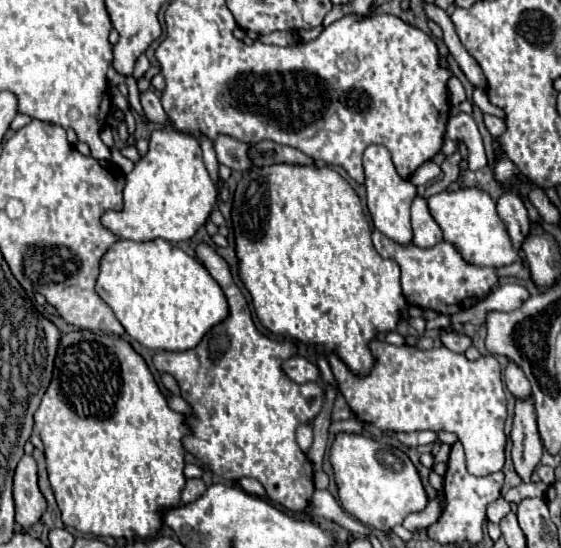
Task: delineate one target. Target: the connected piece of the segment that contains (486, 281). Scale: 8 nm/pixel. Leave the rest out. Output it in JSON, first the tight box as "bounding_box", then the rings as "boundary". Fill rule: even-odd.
{"bounding_box":[372,231,498,315],"boundary":[[[374,231],[372,243],[382,257],[392,259],[400,265],[402,293],[410,305],[422,309],[432,309],[444,315],[456,315],[482,301],[490,293],[490,289],[498,283],[494,269],[486,269],[462,261],[460,253],[446,241],[442,241],[442,245],[436,245],[434,249],[418,249],[412,243],[406,247],[398,245],[390,241],[386,235]]]}

